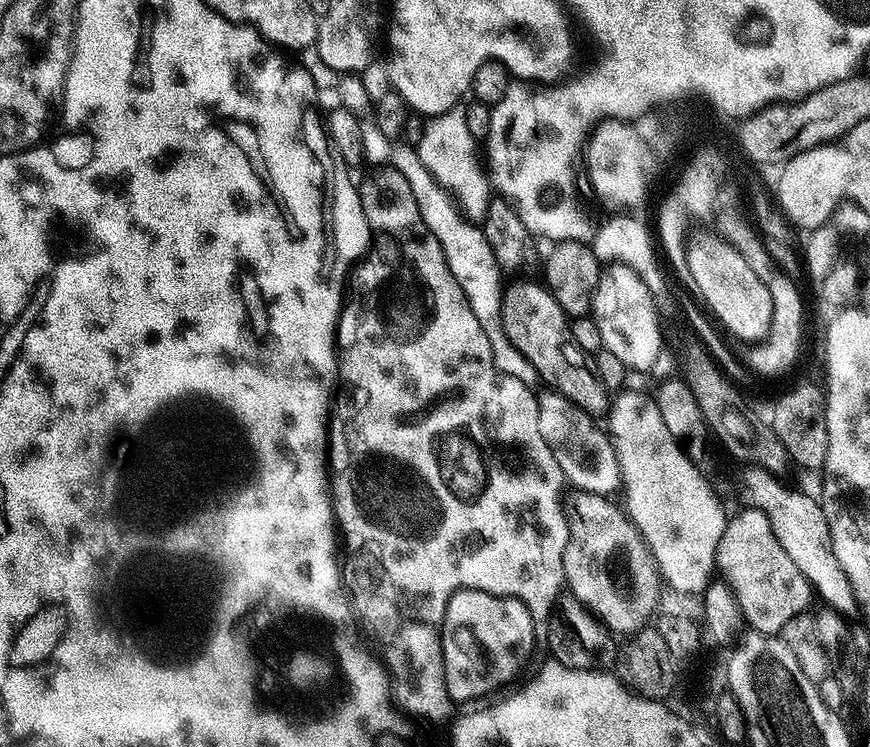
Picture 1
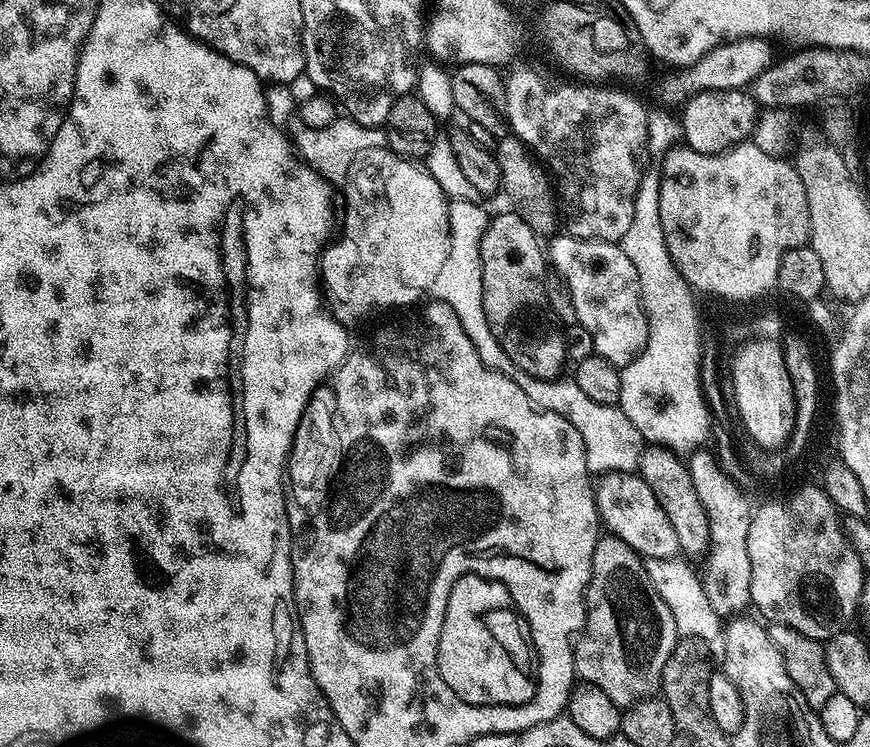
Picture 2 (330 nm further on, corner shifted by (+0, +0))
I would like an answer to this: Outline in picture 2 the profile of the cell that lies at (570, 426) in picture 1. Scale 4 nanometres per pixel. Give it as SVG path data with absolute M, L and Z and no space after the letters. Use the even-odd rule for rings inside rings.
M606 472L595 481L596 508L603 527L645 559L671 559L679 553L678 535L650 486L636 472Z

